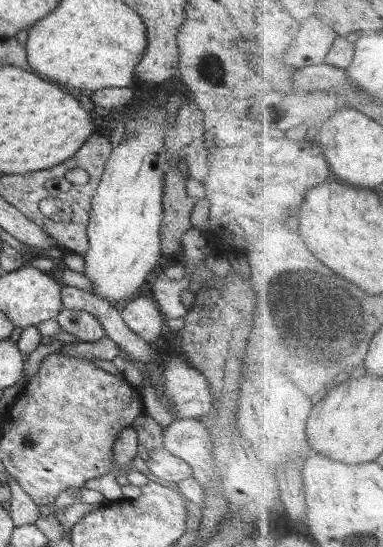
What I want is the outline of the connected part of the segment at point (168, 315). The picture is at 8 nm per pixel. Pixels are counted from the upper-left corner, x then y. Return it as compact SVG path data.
M164 273L156 277L152 295L166 320L178 319L188 313L189 308L182 304L180 294L189 287L190 281L190 275L185 275L181 280L169 279Z

